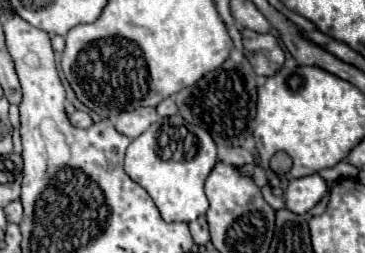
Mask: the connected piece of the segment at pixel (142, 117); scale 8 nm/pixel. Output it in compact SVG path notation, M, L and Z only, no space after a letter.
M143 107L143 109L135 109L135 111L129 111L129 113L121 113L117 123L115 123L115 129L123 135L127 135L129 139L135 139L139 137L147 127L151 127L151 123L155 123L157 119L157 113L155 109L151 107Z

